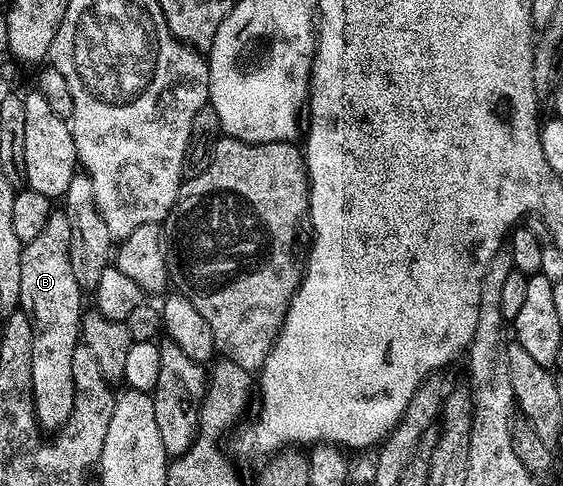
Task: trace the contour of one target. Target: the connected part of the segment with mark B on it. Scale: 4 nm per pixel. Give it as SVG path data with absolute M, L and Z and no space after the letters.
M64 211L51 212L44 231L36 239L25 242L20 259L21 312L30 318L34 332L32 343L32 383L34 384L34 416L43 430L58 429L76 413L74 377L76 381L76 354L80 348L82 331L82 297L84 290L72 275L70 240L72 227Z

